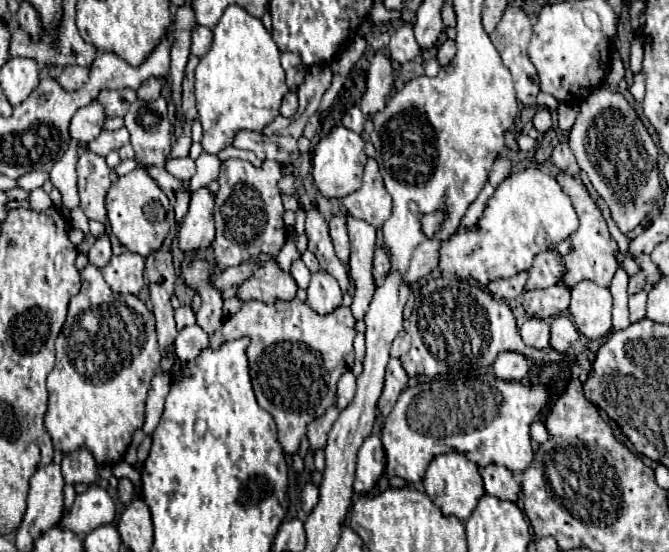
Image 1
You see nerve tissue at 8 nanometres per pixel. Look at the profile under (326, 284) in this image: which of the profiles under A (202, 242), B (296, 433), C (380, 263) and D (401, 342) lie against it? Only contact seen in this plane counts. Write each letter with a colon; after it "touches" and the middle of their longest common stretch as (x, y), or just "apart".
A: apart
B: touches (318, 312)
C: apart
D: apart

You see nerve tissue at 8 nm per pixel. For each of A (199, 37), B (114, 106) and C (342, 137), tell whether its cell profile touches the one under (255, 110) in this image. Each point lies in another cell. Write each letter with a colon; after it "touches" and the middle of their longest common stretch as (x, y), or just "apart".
A: touches (210, 46)
B: apart
C: apart

